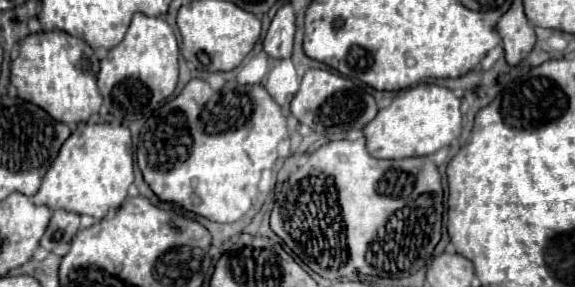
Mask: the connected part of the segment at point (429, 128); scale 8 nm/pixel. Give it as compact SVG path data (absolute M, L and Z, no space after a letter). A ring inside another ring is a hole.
M419 84L403 90L393 98L391 106L377 112L375 120L371 120L363 134L367 140L367 152L373 158L411 158L411 156L429 156L445 146L449 146L461 134L461 110L459 98L435 84Z

